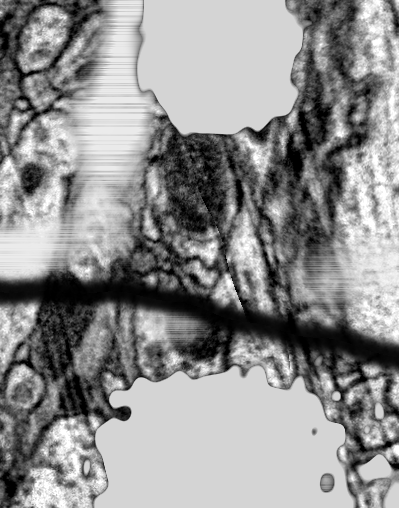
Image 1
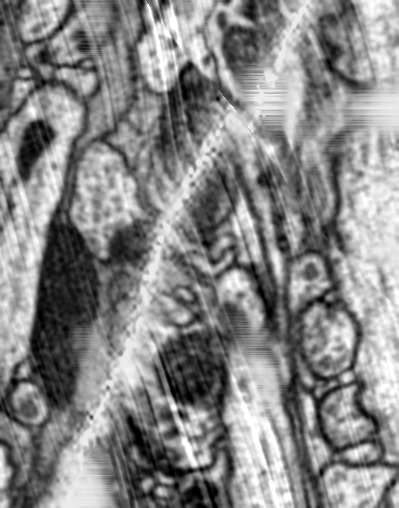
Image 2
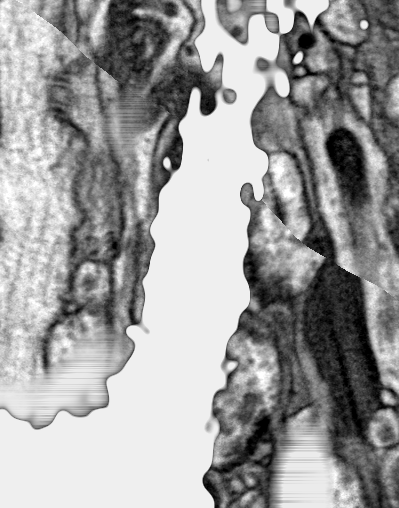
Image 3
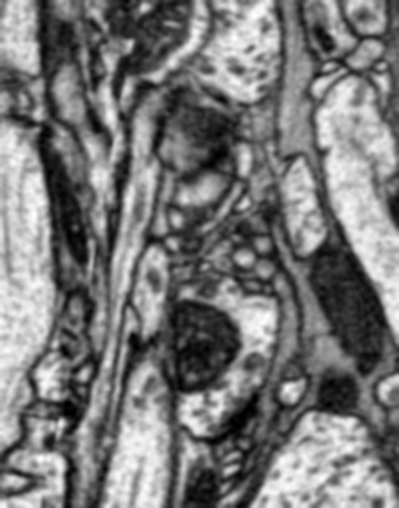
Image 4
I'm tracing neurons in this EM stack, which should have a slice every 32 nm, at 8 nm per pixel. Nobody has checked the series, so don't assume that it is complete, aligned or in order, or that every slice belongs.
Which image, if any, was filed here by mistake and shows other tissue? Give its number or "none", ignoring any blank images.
none

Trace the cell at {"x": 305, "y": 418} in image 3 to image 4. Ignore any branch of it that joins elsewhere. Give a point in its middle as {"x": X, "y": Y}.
{"x": 290, "y": 391}

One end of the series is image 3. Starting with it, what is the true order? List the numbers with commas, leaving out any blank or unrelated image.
3, 2, 1, 4

